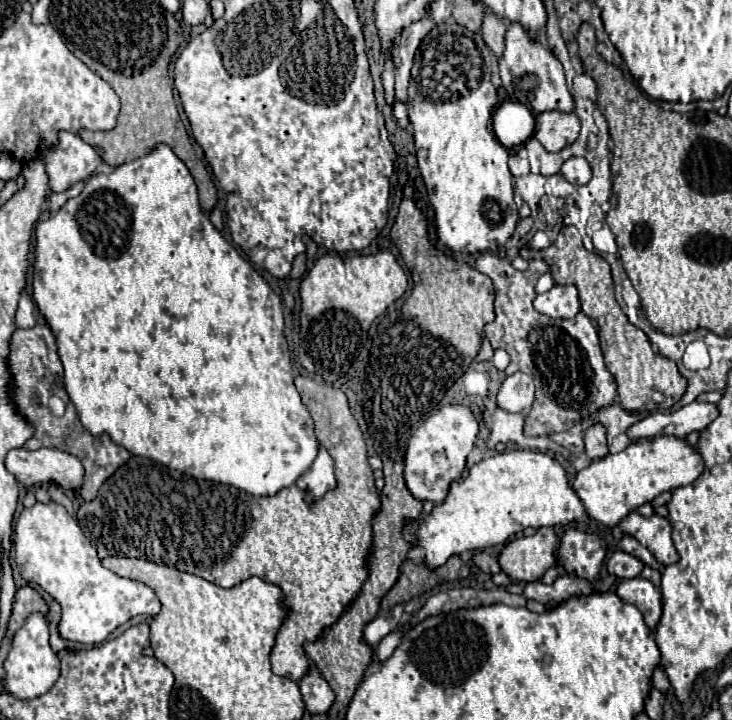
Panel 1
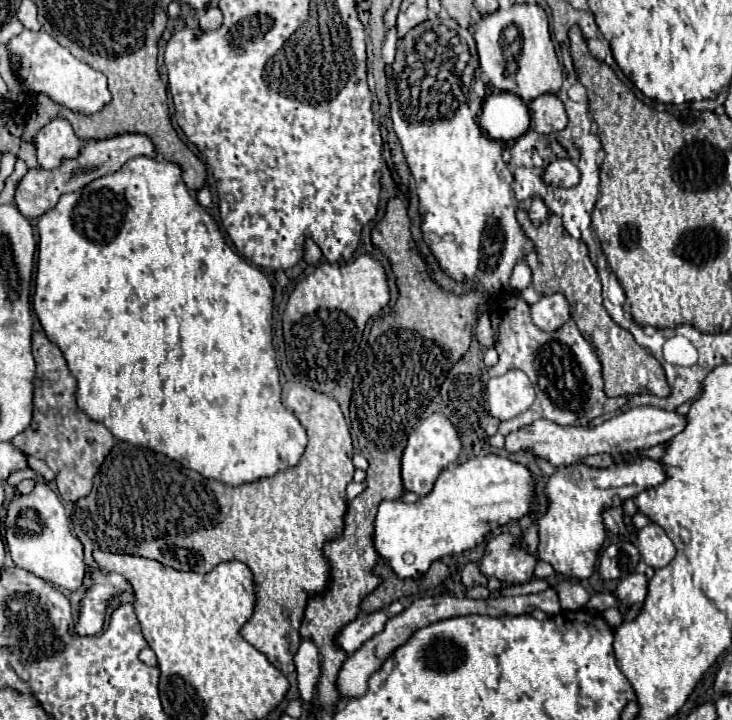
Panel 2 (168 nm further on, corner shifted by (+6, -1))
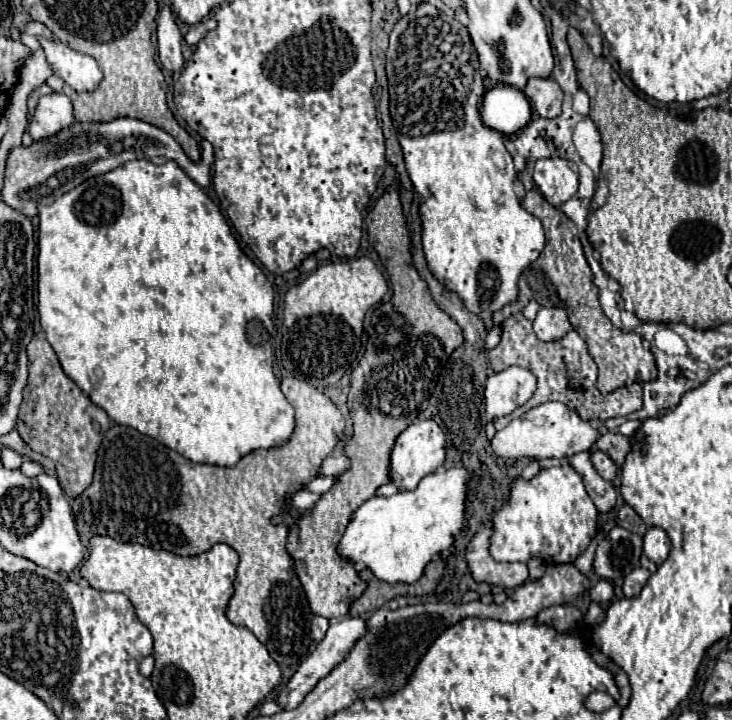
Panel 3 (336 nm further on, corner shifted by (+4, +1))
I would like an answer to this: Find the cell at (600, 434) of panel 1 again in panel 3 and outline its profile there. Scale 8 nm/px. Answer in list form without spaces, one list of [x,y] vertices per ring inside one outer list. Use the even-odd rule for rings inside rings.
[[[593,451],[593,453],[589,453],[589,455],[591,455],[591,463],[593,463],[595,471],[597,471],[603,479],[611,481],[611,479],[615,477],[615,473],[617,473],[617,467],[615,467],[615,463],[609,459],[609,455],[603,453],[603,451]]]

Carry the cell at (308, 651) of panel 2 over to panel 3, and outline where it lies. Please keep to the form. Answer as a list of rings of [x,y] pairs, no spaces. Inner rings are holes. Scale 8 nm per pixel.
[[[313,617],[313,621],[311,621],[311,639],[315,643],[319,643],[325,637],[327,627],[329,627],[329,621],[325,617]]]

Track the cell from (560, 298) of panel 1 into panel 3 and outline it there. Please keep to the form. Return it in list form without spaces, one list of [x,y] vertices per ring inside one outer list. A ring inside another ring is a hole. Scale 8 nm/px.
[[[541,307],[533,321],[533,329],[541,341],[555,341],[561,339],[573,327],[563,307]]]

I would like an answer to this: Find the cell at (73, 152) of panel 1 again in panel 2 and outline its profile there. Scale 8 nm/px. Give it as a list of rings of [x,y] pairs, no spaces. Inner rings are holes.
[[[65,117],[49,121],[35,137],[39,165],[43,169],[55,169],[65,157],[77,157],[81,139],[73,133],[71,123]]]

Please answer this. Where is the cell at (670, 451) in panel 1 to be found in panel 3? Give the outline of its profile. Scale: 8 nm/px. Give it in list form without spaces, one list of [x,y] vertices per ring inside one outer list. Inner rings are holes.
[[[567,461],[559,467],[539,471],[531,481],[517,479],[511,487],[509,503],[493,515],[493,537],[491,537],[491,557],[495,561],[523,561],[539,557],[543,563],[575,563],[579,555],[585,553],[589,543],[597,533],[597,509],[585,491],[583,475],[579,475]]]

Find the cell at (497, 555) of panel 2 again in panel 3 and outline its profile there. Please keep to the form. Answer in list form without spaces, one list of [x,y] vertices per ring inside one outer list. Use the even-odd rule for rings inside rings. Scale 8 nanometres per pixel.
[[[491,525],[479,529],[467,545],[465,561],[475,581],[485,581],[489,585],[499,585],[503,589],[515,589],[529,579],[525,563],[497,563],[489,555],[491,545]]]

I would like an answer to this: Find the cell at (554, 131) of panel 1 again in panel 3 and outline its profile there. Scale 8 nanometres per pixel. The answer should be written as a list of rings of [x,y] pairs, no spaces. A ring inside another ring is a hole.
[[[529,79],[523,93],[539,117],[555,119],[561,115],[563,91],[553,79]]]

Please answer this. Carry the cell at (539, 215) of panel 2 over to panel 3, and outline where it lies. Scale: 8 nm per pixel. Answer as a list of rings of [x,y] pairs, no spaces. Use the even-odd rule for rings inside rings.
[[[539,159],[535,163],[533,179],[541,195],[555,207],[565,203],[577,193],[577,171],[571,167],[567,159]]]

